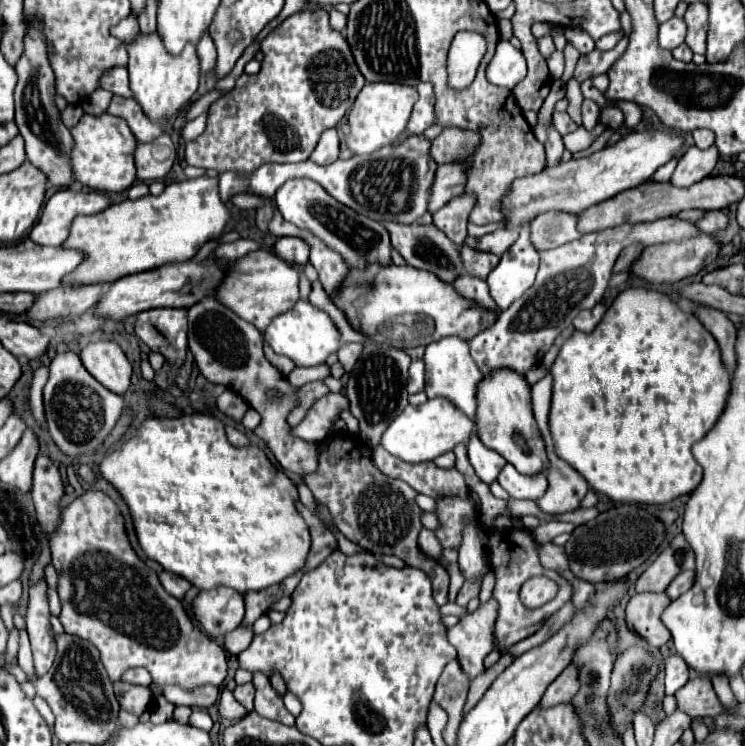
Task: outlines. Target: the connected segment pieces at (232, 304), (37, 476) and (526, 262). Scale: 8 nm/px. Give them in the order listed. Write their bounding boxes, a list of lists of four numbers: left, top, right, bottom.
[[215,250,299,332],[31,454,63,536],[487,222,539,310]]

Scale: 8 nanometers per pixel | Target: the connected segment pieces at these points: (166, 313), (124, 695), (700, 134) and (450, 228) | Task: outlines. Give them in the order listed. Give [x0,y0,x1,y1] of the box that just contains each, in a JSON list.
[[135,308,187,370],[113,680,151,716],[693,130,715,150],[433,196,475,250]]

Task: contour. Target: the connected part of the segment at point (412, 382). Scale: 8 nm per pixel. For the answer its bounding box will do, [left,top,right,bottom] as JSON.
[407,360,425,394]

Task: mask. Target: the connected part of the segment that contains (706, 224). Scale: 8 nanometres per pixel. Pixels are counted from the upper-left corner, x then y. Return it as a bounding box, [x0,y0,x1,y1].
[695,210,727,234]

